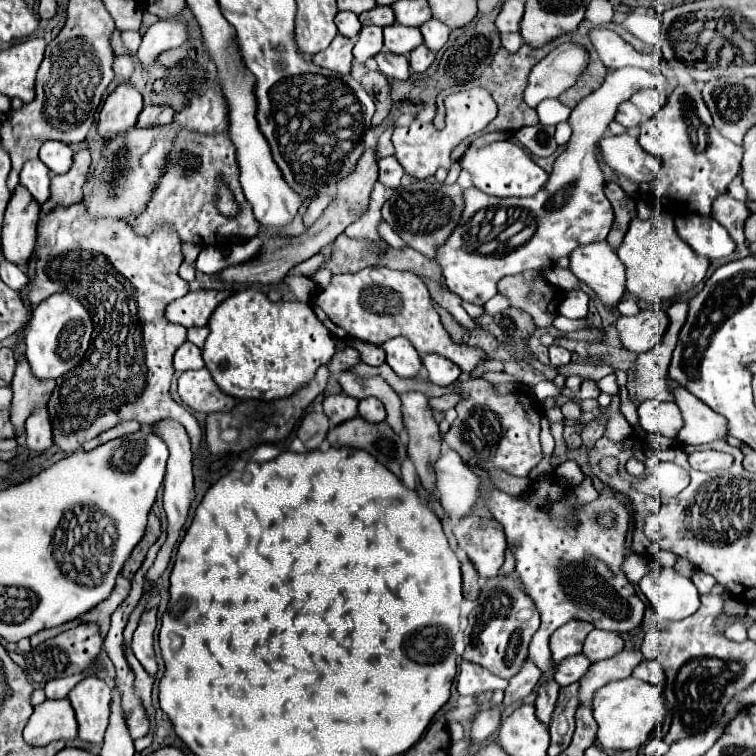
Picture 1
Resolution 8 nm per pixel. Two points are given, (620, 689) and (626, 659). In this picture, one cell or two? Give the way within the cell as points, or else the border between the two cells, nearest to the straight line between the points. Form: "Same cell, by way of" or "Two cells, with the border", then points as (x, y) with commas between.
Two cells, with the border (591, 706), (594, 693), (599, 688), (615, 680), (630, 678), (633, 675), (633, 670), (646, 659)

